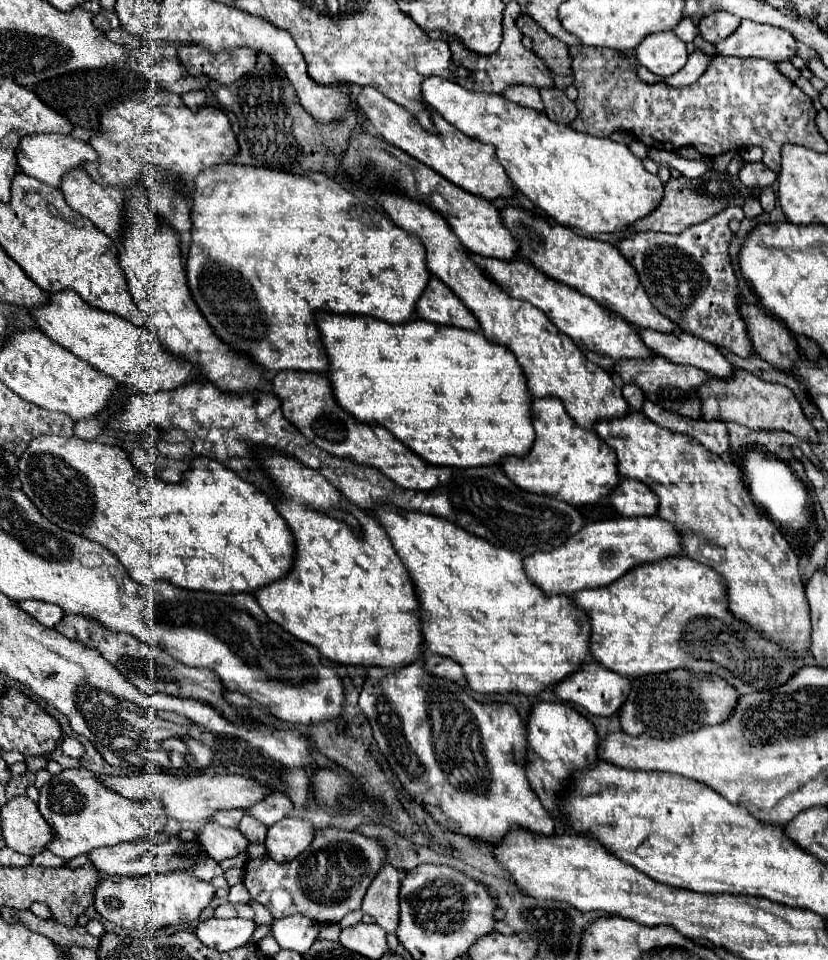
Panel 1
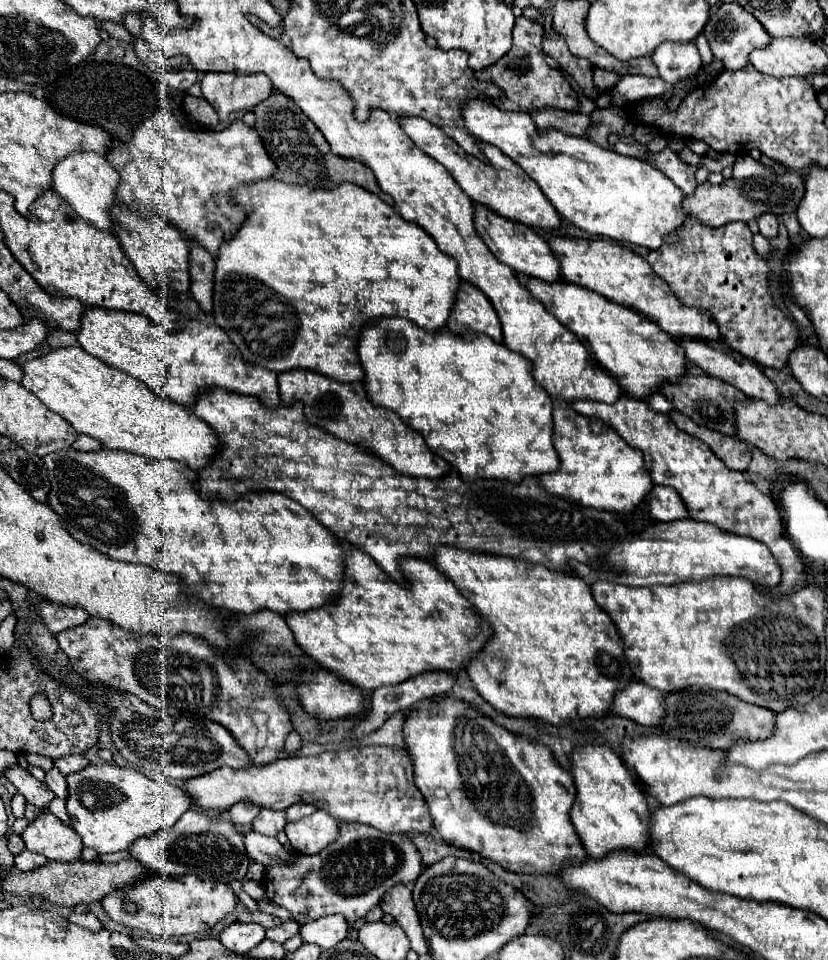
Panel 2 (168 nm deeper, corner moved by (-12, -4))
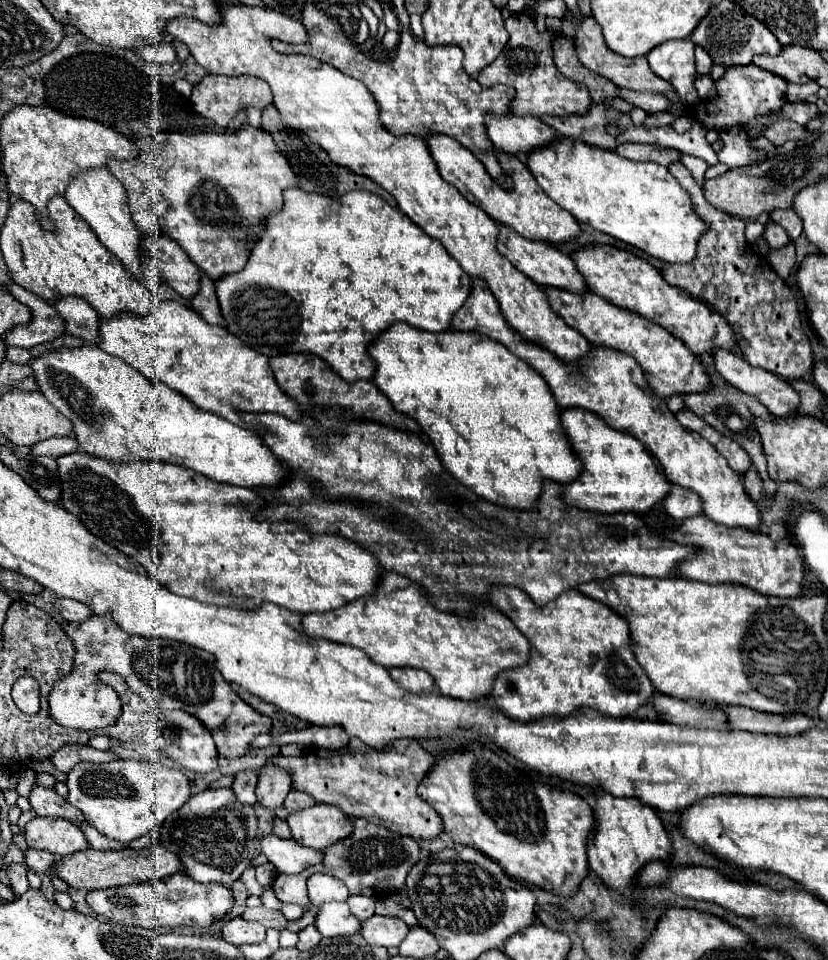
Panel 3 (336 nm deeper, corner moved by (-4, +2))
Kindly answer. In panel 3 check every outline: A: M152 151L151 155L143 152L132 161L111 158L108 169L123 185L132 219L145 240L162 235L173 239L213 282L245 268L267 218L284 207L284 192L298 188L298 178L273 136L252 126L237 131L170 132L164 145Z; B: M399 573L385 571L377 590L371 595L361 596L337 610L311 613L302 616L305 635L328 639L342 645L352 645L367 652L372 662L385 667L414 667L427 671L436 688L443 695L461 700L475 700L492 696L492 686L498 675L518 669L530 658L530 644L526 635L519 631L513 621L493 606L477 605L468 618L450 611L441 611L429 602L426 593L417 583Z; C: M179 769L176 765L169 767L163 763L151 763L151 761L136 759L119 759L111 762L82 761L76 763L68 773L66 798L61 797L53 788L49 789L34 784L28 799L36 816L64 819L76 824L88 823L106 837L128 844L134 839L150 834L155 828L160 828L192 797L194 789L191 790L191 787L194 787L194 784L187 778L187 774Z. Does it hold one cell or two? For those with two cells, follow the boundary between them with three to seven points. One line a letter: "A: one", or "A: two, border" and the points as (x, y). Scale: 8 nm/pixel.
A: one
B: one
C: two, border (65, 798), (80, 810), (88, 822)

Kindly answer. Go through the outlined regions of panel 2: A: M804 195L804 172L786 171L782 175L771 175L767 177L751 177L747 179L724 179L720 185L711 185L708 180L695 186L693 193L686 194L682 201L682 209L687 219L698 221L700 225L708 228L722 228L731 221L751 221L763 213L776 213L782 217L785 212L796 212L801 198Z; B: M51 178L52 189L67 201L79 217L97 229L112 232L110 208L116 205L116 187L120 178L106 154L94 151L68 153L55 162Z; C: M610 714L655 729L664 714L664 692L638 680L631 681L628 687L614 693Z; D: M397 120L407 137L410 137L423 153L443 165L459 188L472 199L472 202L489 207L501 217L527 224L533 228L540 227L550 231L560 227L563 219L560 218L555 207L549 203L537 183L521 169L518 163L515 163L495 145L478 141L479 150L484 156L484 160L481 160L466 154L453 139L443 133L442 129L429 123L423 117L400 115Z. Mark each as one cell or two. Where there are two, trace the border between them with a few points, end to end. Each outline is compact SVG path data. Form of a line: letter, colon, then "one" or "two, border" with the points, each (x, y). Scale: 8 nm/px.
A: one
B: one
C: one
D: one

